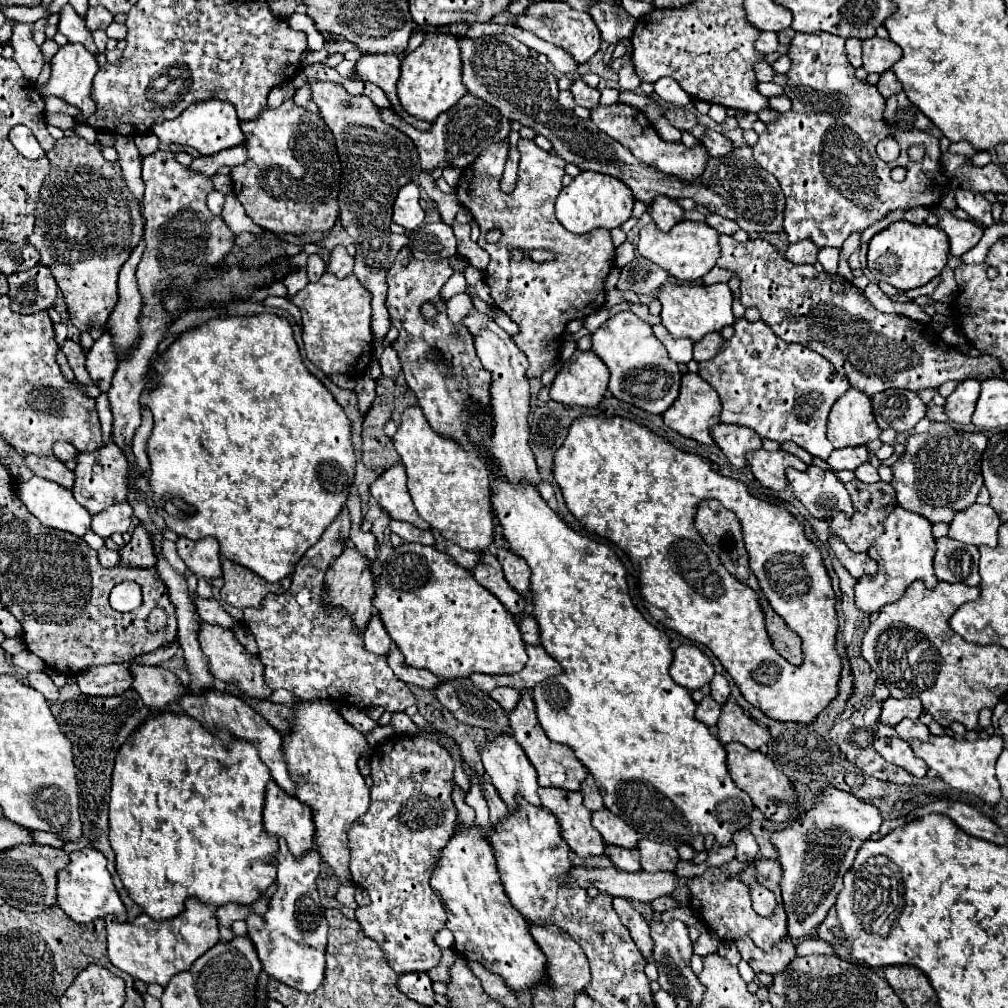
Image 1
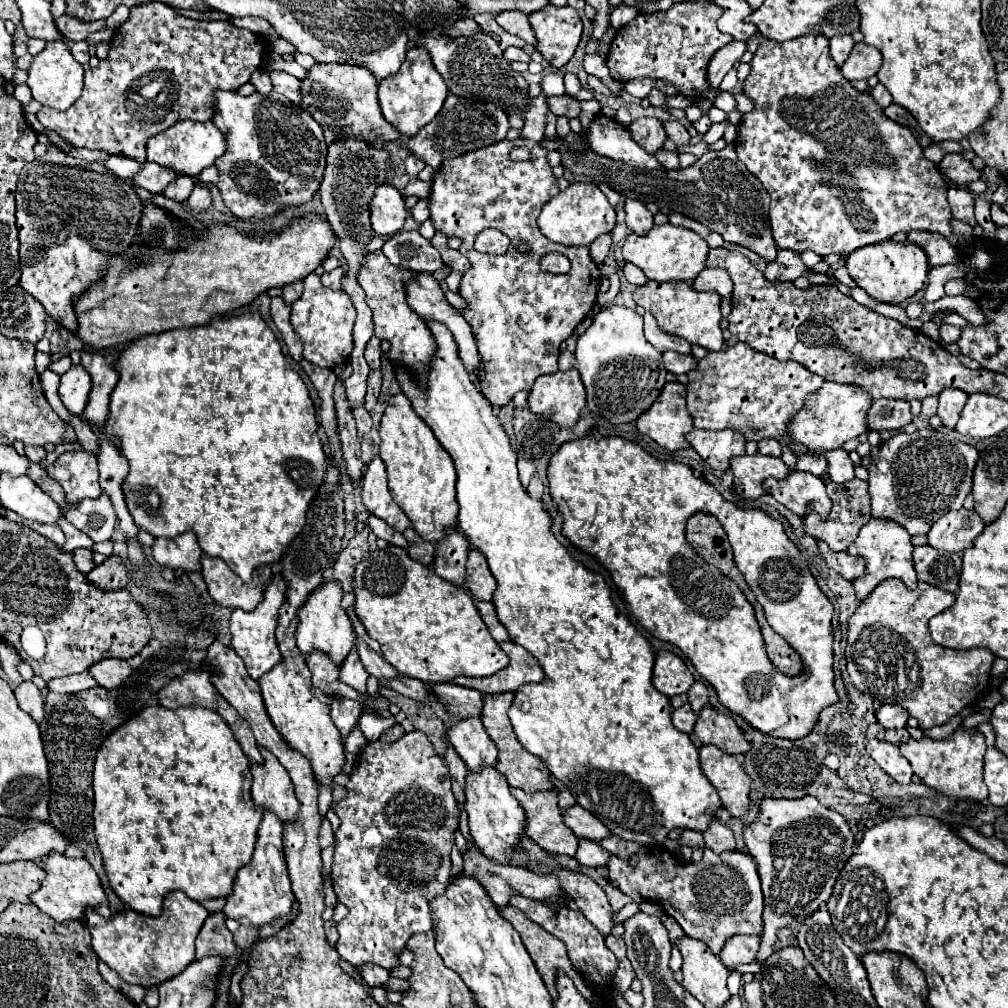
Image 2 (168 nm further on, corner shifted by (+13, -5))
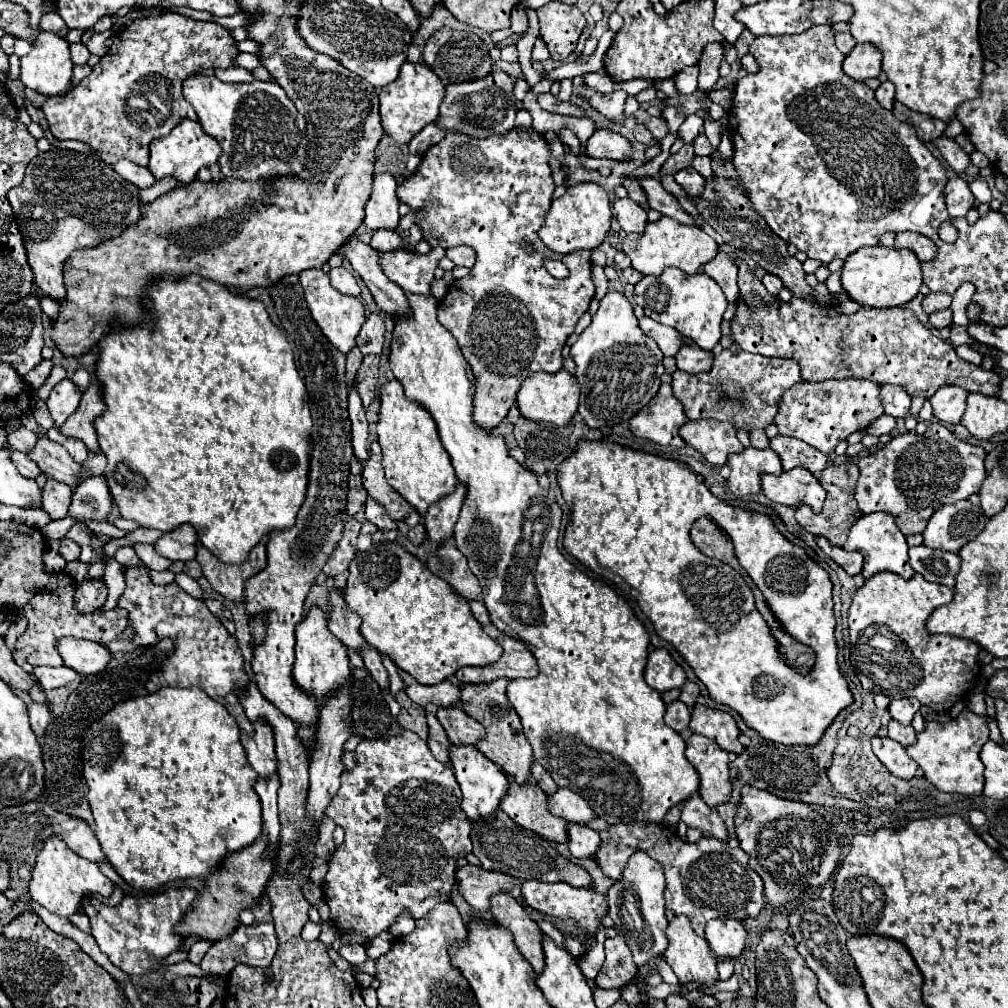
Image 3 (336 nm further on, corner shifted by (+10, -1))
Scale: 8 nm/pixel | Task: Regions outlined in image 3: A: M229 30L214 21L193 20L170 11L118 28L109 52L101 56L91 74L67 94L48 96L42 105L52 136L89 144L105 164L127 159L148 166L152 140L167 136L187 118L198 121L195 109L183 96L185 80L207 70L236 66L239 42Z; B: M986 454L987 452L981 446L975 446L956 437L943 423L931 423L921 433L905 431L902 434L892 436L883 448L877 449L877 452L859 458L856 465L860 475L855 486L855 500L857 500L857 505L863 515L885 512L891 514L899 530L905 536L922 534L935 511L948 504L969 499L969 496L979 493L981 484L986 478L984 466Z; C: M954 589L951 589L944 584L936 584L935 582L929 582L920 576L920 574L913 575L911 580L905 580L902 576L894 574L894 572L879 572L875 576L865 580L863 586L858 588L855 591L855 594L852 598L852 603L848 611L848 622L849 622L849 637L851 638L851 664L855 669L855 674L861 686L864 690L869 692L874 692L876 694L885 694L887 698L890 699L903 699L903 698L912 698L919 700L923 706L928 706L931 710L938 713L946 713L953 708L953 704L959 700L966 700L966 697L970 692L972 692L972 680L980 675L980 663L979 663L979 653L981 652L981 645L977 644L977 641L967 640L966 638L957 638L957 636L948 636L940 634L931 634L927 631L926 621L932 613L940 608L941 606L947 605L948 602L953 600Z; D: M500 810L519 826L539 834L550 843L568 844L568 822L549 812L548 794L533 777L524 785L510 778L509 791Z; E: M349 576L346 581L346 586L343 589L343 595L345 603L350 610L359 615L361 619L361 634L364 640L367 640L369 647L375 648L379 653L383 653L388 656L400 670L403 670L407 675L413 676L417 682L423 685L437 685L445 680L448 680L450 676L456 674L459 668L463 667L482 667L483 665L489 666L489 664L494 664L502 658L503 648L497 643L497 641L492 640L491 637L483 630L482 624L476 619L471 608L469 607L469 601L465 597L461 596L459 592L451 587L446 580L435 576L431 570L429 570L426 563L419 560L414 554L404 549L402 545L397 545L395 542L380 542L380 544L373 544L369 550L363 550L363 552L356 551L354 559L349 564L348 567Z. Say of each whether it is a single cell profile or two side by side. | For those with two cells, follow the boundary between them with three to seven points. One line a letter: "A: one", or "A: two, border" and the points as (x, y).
A: one
B: one
C: one
D: one
E: one

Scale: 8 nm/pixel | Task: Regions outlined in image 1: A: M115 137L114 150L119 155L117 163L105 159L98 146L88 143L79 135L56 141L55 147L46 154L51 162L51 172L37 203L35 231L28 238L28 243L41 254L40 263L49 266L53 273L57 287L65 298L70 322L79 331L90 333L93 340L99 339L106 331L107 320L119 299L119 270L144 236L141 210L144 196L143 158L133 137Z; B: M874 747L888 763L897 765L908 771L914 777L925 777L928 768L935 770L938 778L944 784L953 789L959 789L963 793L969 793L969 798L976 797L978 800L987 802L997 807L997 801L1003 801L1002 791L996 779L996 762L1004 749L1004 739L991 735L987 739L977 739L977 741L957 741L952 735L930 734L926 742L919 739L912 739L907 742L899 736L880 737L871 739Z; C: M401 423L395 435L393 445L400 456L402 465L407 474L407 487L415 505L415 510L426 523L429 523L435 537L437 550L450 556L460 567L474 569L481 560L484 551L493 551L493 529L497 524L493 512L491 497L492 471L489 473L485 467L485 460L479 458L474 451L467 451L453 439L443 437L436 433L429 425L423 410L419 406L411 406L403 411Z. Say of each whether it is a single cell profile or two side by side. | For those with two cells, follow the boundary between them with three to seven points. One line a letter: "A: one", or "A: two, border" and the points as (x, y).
A: two, border (118, 162), (122, 181), (140, 207)
B: two, border (909, 742), (908, 744), (912, 751), (928, 767)
C: two, border (432, 530), (435, 529), (446, 539), (467, 550), (474, 550), (481, 554)

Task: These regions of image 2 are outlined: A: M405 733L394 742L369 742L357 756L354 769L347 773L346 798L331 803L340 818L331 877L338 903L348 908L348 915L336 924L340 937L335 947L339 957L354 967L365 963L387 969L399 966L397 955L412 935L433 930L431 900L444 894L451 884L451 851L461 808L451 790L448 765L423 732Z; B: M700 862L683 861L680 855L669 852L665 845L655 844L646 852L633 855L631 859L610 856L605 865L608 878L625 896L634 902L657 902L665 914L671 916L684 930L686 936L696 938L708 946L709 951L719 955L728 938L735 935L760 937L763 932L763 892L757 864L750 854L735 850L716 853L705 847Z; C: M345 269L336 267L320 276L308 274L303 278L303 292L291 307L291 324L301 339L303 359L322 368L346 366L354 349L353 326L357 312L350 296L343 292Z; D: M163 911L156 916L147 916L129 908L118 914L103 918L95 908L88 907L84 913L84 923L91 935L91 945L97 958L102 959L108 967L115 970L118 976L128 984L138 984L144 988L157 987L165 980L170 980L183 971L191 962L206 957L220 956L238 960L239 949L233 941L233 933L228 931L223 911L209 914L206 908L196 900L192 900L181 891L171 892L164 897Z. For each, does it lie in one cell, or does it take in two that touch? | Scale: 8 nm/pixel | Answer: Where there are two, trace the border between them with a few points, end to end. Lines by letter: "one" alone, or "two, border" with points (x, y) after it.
A: one
B: one
C: two, border (321, 277), (320, 281), (323, 285), (331, 289), (342, 290)
D: two, border (209, 914), (195, 937), (195, 960)

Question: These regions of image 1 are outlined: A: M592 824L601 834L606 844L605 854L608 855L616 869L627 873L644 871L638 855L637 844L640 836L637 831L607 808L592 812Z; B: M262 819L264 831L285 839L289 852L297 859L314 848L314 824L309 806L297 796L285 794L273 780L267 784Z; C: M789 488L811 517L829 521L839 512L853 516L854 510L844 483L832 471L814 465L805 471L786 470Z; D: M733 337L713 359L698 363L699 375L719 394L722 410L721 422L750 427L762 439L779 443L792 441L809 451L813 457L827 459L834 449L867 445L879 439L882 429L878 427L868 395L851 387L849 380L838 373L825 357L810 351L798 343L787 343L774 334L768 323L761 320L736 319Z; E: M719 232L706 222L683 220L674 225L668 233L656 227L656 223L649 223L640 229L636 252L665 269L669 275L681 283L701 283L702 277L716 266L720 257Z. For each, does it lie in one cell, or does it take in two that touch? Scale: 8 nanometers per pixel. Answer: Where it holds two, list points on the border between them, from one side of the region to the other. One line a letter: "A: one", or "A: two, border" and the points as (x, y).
A: two, border (606, 846), (613, 844), (635, 849)
B: one
C: one
D: two, border (851, 387), (832, 405), (828, 413), (825, 434), (834, 448)
E: one

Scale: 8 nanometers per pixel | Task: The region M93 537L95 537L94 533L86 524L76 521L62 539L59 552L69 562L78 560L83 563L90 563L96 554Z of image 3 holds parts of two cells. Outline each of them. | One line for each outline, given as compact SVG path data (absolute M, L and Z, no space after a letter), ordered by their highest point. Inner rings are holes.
M76 521L76 523L67 531L64 539L71 539L73 542L79 544L81 554L79 555L78 561L90 563L92 557L96 554L93 545L93 537L95 537L94 533L86 524L81 521Z
M62 539L59 552L65 557L65 560L72 562L74 560L79 560L81 548L79 547L79 544L73 542L71 539Z

